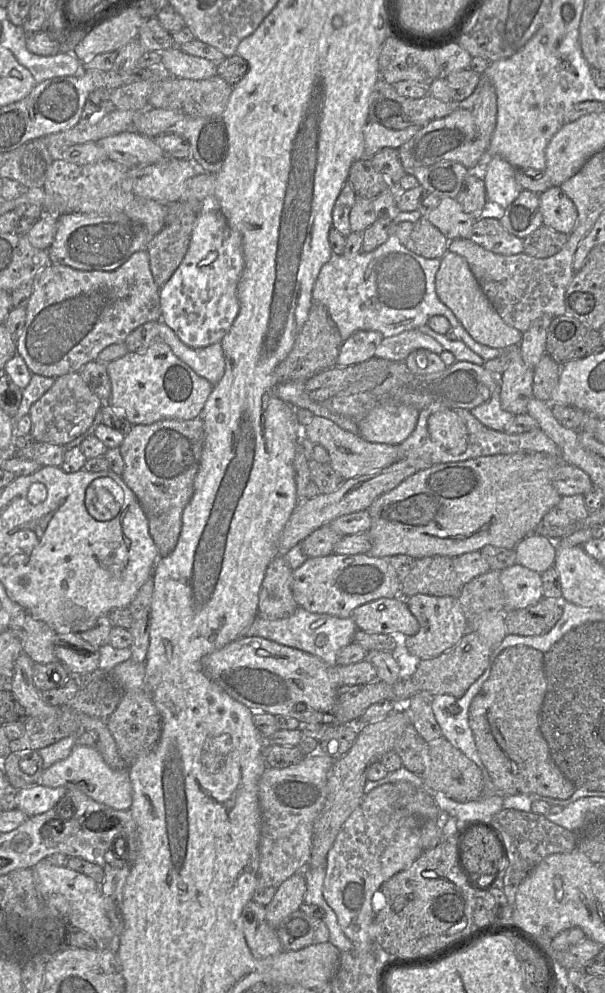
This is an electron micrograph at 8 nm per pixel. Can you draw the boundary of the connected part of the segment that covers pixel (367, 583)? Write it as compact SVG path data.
M331 553L327 556L307 558L293 571L291 588L298 607L312 613L347 618L362 604L379 598L400 596L401 583L386 558L374 557L369 553Z

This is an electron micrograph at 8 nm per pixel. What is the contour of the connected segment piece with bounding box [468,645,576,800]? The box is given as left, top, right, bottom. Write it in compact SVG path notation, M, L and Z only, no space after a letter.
M528 646L505 648L469 706L469 726L478 754L497 794L503 798L523 794L566 800L576 789L553 762L539 728L546 693L543 660L542 652Z

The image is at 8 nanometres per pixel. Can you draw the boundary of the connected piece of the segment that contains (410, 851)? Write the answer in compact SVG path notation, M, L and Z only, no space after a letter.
M394 784L378 786L365 794L361 804L351 813L339 831L327 854L323 896L334 910L339 926L351 941L352 949L359 953L373 953L371 924L374 917L373 896L383 882L403 871L429 848L423 848L419 831L419 818L403 806L402 795Z

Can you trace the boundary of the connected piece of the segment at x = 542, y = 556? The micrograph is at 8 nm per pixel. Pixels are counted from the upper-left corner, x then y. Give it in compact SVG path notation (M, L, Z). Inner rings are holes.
M536 531L522 539L515 547L516 563L542 574L554 566L556 543Z

